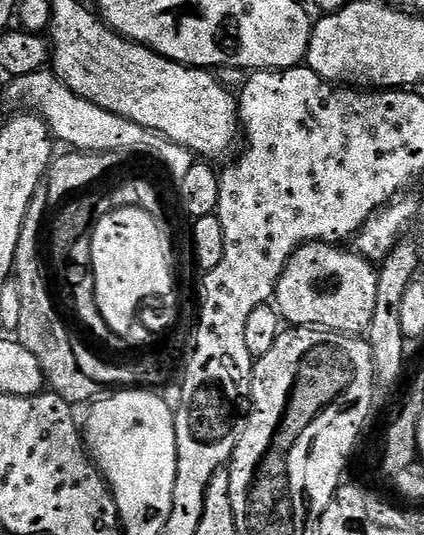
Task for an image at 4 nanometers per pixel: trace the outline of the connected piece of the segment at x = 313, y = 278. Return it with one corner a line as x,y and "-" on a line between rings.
314,240
312,244
304,244
291,254
277,283
275,307
282,321
289,326
316,326
327,328
330,332
357,334
368,329
371,318
375,314
377,273
378,269
360,252
356,250
348,252
345,246
338,246
336,243
324,240

